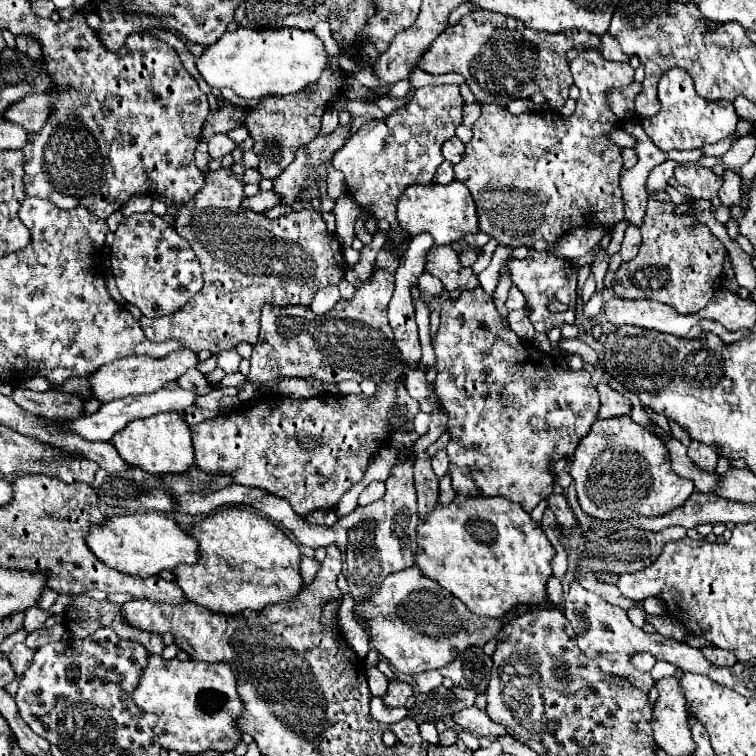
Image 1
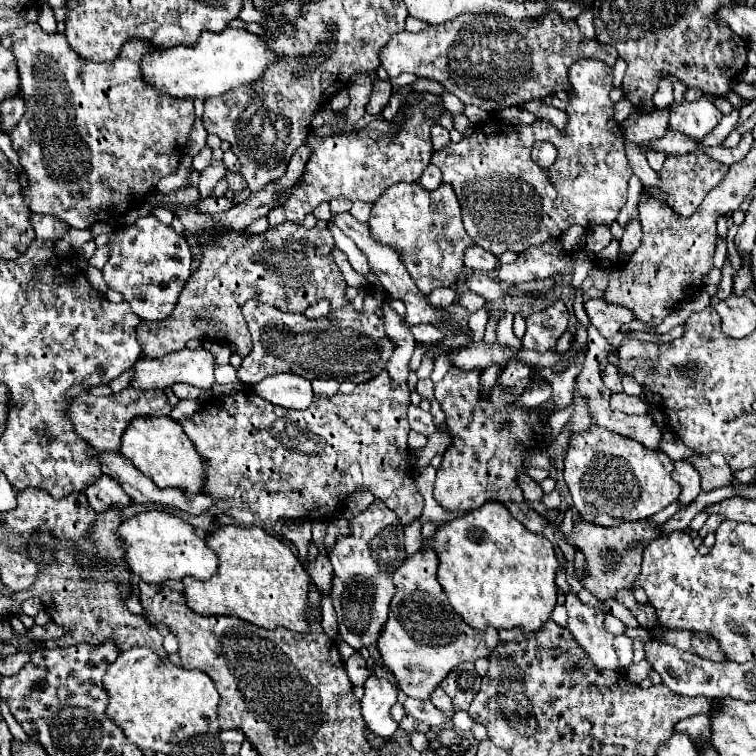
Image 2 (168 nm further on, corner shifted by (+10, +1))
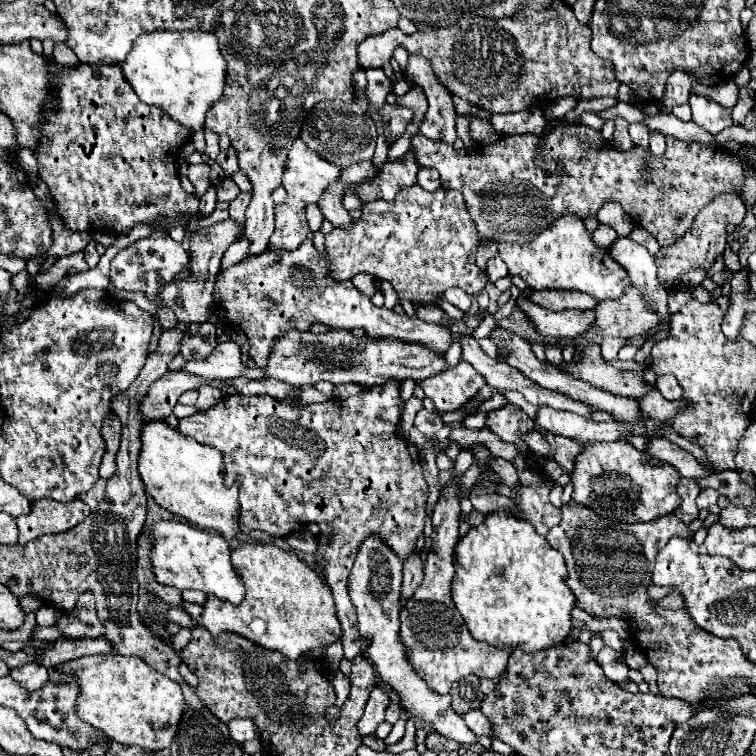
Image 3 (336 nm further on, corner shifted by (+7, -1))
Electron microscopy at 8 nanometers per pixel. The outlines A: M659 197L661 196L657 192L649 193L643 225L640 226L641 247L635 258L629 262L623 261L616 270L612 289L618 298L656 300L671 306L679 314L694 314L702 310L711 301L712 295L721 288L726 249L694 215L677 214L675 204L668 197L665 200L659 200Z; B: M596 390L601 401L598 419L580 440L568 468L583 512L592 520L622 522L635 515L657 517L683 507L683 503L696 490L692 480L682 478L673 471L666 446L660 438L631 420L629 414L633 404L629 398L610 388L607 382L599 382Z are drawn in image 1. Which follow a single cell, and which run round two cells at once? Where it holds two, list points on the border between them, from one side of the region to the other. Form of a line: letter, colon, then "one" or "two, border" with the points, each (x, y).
A: one
B: two, border (629, 416), (620, 415), (618, 417), (598, 418)

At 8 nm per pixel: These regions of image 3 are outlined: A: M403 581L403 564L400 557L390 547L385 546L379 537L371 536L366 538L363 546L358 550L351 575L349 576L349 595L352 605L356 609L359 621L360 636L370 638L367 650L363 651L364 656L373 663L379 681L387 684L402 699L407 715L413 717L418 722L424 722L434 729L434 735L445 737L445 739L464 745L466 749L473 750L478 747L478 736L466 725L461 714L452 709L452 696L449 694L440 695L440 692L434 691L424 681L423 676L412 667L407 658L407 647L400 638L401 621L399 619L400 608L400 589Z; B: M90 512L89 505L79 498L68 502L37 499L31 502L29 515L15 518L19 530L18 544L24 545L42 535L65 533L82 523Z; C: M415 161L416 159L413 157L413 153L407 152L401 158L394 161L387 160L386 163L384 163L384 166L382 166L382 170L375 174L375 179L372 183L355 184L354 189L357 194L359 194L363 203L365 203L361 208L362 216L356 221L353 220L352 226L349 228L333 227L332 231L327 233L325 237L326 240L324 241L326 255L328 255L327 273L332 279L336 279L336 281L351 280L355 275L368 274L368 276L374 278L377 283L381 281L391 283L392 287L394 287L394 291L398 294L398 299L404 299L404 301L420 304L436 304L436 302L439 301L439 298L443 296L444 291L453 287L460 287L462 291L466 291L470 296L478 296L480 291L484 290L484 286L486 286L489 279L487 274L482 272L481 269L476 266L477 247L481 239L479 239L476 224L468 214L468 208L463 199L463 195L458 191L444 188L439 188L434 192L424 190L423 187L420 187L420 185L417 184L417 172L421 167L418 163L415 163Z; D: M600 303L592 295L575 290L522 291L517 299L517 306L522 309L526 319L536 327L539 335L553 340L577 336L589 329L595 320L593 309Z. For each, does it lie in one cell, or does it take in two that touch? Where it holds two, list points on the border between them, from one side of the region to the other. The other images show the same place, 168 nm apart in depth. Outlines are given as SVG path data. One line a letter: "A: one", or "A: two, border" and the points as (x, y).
A: one
B: one
C: two, border (416, 184), (404, 187), (390, 201), (377, 199), (365, 203)
D: two, border (527, 292), (526, 294), (534, 302), (550, 310), (592, 310)

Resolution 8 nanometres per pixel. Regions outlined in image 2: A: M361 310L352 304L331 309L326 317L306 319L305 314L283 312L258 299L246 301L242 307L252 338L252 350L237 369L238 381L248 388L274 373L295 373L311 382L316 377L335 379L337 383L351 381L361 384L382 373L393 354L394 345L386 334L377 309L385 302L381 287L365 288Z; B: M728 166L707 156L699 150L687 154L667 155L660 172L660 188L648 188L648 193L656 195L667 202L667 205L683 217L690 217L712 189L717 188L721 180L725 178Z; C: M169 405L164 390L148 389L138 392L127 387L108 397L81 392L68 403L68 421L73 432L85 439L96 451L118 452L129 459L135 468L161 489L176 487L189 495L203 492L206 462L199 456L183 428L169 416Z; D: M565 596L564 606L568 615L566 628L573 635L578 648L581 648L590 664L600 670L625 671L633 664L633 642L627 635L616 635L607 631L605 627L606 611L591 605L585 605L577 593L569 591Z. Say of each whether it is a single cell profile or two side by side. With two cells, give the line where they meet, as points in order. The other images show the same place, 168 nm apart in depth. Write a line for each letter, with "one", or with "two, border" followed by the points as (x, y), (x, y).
A: one
B: one
C: two, border (168, 415), (151, 414), (135, 416), (124, 428), (120, 436), (118, 452)
D: two, border (614, 636), (612, 647), (620, 670)

